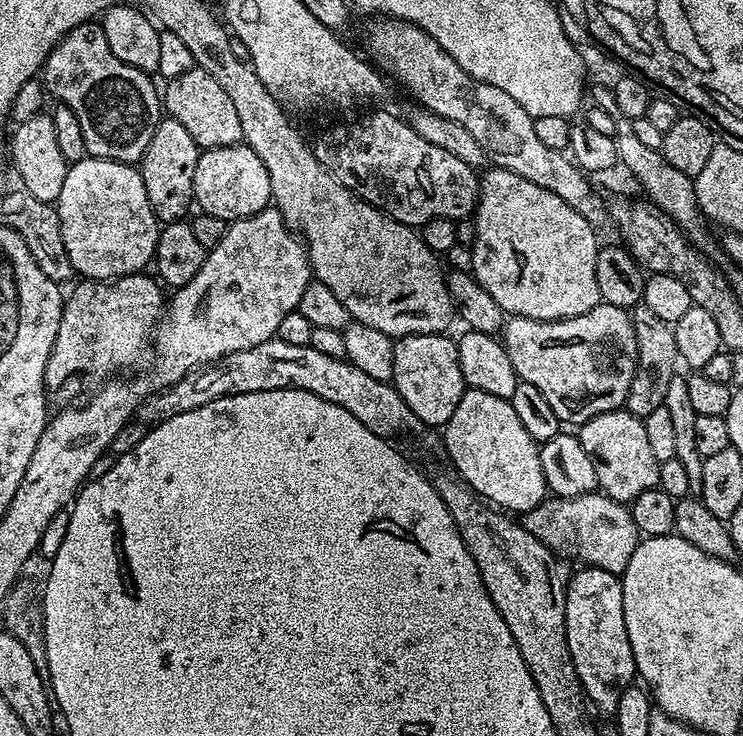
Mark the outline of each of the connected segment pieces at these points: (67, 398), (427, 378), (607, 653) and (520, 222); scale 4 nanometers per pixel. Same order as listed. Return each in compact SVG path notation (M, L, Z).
M143 271L134 272L131 276L118 276L115 280L89 280L85 279L84 284L80 284L71 293L67 293L64 301L64 313L62 314L62 322L58 326L58 338L54 338L54 346L50 350L50 358L46 362L46 378L44 379L45 389L50 393L50 400L56 406L72 406L77 403L79 396L87 397L89 394L95 393L97 390L104 387L109 380L113 379L114 374L120 368L120 364L132 364L144 352L144 347L149 347L150 341L153 339L154 333L166 311L166 292L162 287L161 281L155 275L149 276Z
M418 334L401 336L394 343L394 374L392 387L402 394L402 402L414 410L421 425L443 429L450 414L454 414L465 390L462 366L458 366L456 340L448 334Z
M591 566L577 567L577 572L566 580L566 642L570 646L570 658L574 662L574 670L584 688L589 705L592 704L600 712L615 713L618 698L628 688L633 687L637 679L636 659L630 646L630 634L626 630L626 614L624 613L624 585L621 577L614 572Z
M492 166L480 176L480 197L476 200L474 219L476 237L472 243L474 266L471 273L508 316L565 320L586 314L601 303L596 277L597 229L586 222L578 210L566 206L558 194L550 194L550 190L534 186L534 182L526 182L526 178L510 170Z

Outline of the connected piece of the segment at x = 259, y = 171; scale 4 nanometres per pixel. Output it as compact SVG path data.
M243 142L234 146L206 148L201 151L198 166L194 169L192 199L200 212L210 214L214 218L229 222L247 220L249 216L269 207L272 199L270 174L266 174L262 158L258 158L258 154L254 154L254 150L250 150Z

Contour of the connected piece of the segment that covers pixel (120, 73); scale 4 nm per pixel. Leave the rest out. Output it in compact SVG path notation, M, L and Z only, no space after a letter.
M96 22L78 26L70 30L70 34L63 36L46 58L42 69L42 81L47 95L51 99L53 96L53 101L65 104L70 110L74 110L74 114L78 114L88 155L130 165L135 165L144 157L146 146L150 146L150 138L154 138L154 130L162 119L162 96L158 91L158 84L156 88L152 79L149 73L134 66L126 66L122 58L114 55L114 50L110 50L110 42L106 42L103 27Z

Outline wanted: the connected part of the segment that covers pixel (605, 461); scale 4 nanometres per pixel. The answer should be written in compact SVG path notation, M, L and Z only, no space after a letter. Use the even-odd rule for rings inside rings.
M624 408L603 412L579 425L578 435L590 462L594 462L594 474L598 474L598 488L605 496L620 504L631 505L638 494L657 487L660 463L650 451L646 439L646 426L641 417L630 414Z

